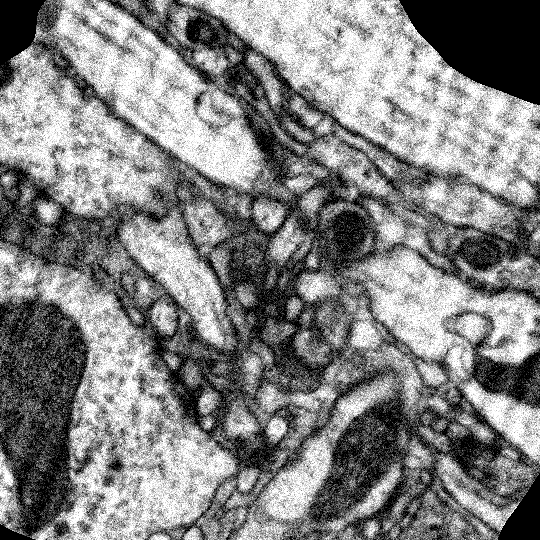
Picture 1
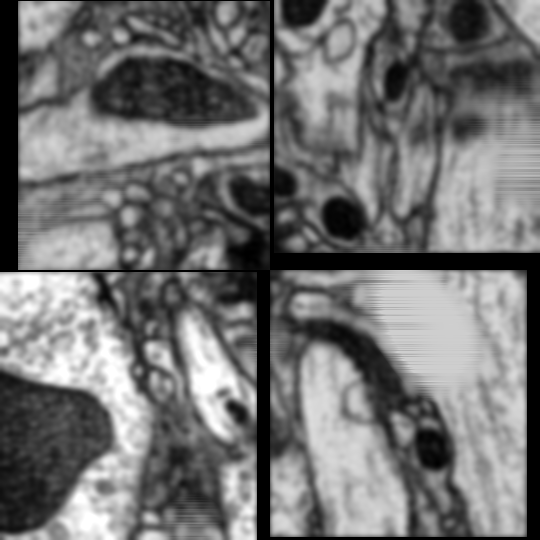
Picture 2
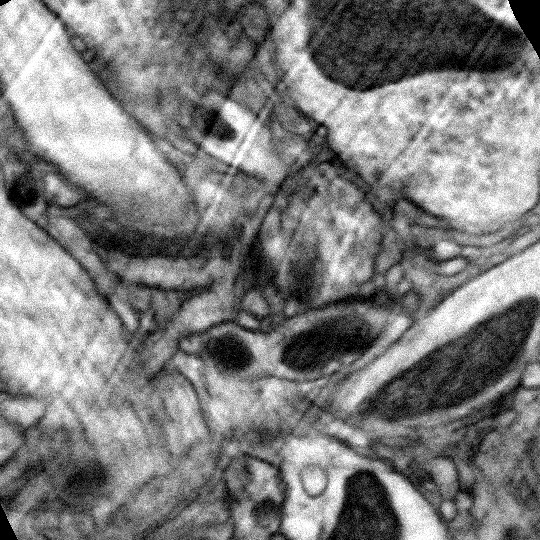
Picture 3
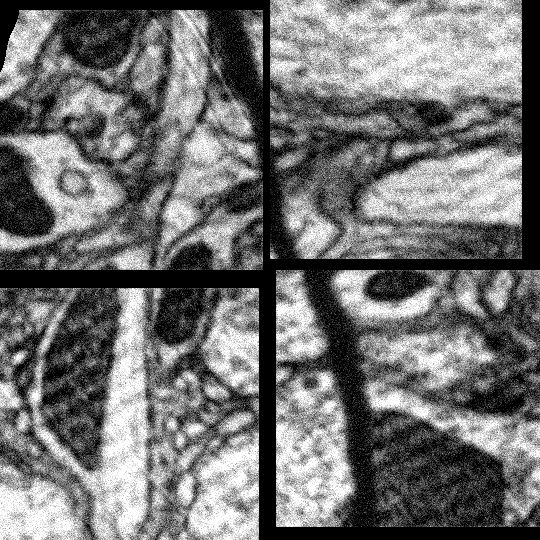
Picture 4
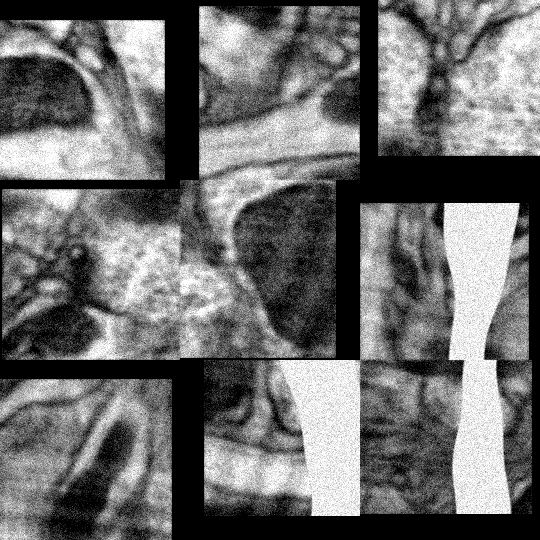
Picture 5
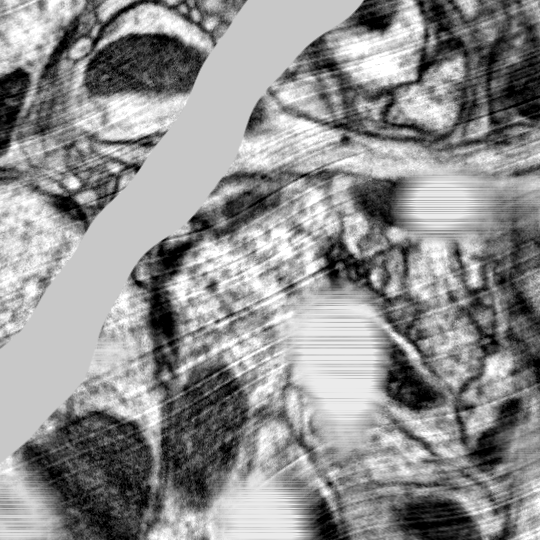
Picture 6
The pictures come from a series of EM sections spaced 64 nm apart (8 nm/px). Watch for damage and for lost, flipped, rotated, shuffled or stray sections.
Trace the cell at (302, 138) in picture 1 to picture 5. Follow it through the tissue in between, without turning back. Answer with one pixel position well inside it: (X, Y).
(395, 383)

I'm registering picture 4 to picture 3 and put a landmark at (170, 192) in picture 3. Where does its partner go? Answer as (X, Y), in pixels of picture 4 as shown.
(339, 206)

